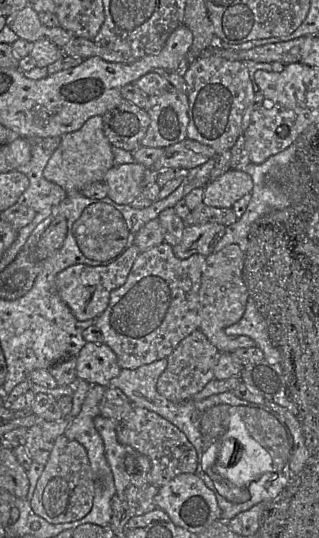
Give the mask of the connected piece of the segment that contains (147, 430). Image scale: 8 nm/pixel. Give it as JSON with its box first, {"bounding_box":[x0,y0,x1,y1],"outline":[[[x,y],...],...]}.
{"bounding_box":[99,398,197,488],"outline":[[[103,398],[99,410],[100,415],[114,424],[119,443],[149,458],[151,462],[150,484],[160,488],[180,474],[196,473],[197,451],[187,436],[170,421],[132,402],[113,404]]]}

